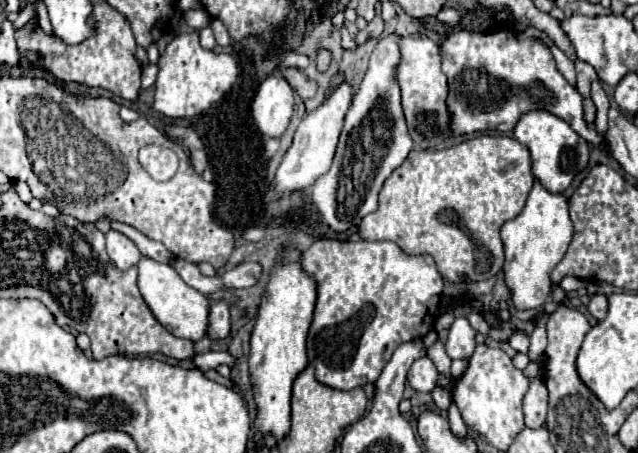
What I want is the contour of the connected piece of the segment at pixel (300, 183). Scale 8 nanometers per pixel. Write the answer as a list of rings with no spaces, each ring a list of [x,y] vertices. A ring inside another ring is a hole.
[[[344,82],[330,98],[326,98],[326,102],[322,106],[318,106],[306,118],[302,118],[302,122],[296,128],[294,142],[288,148],[282,164],[276,170],[276,178],[274,178],[276,194],[294,194],[294,192],[306,190],[322,174],[326,174],[326,170],[330,168],[330,162],[334,158],[334,150],[336,150],[336,144],[338,144],[338,134],[342,130],[342,122],[344,122],[346,110],[350,108],[350,102],[352,102],[352,90]]]

